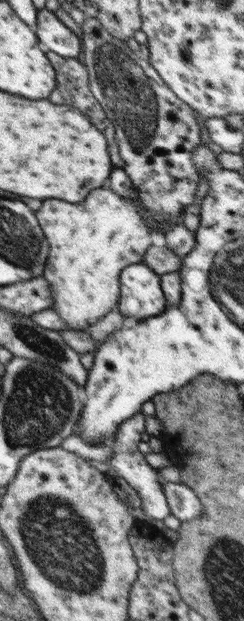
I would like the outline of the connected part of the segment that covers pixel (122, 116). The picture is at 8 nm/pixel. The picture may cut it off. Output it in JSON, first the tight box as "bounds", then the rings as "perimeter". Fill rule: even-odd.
{"bounds":[80,17,203,234],"perimeter":[[[86,17],[80,28],[80,40],[83,44],[82,63],[88,71],[90,90],[115,127],[119,154],[125,161],[125,172],[133,180],[140,200],[153,213],[157,232],[165,234],[172,226],[181,222],[186,206],[193,203],[197,194],[200,176],[191,155],[203,144],[203,133],[195,121],[194,110],[171,91],[147,58],[133,53],[126,42],[115,39],[99,20]]]}

